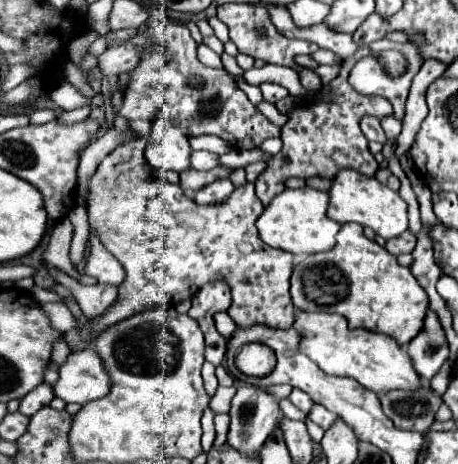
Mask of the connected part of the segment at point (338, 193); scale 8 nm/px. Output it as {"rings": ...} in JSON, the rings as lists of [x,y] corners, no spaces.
{"rings":[[[343,168],[331,178],[327,216],[339,224],[357,222],[361,226],[369,226],[377,236],[383,236],[385,240],[395,238],[403,230],[407,230],[407,204],[405,204],[405,200],[397,192],[393,192],[385,184],[381,184],[377,178],[365,176],[357,170],[351,170],[351,168]]]}

